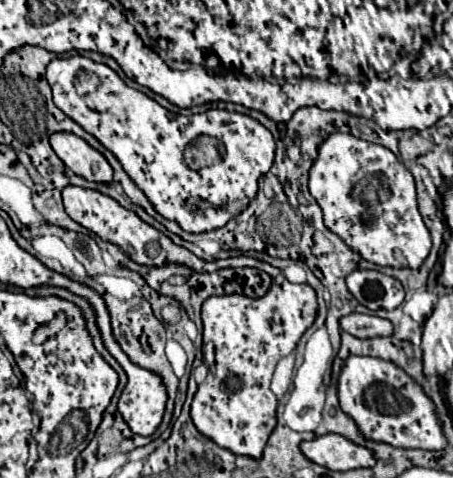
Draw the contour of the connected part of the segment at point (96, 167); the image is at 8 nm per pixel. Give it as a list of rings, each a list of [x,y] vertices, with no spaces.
[[[53,132],[49,136],[49,142],[57,156],[65,162],[65,166],[77,176],[93,182],[113,180],[113,168],[105,160],[105,156],[91,148],[81,136],[75,136],[73,132]]]

